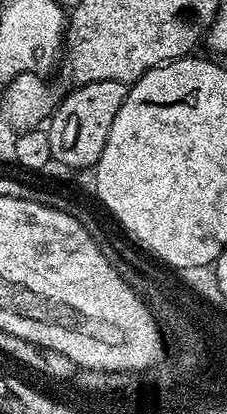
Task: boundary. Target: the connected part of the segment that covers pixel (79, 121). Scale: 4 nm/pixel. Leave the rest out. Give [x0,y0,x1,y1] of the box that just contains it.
[45,81,128,171]

